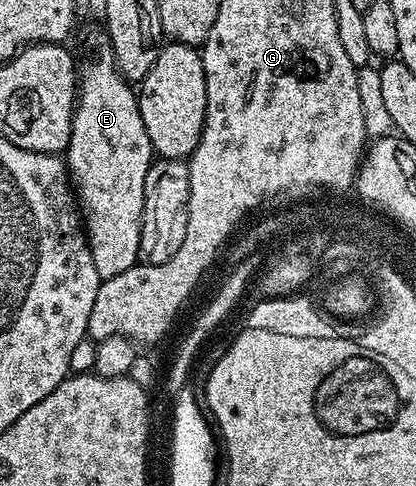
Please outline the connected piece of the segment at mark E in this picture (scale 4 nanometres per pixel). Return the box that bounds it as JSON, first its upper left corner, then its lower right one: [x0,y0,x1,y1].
[65,30,153,280]

